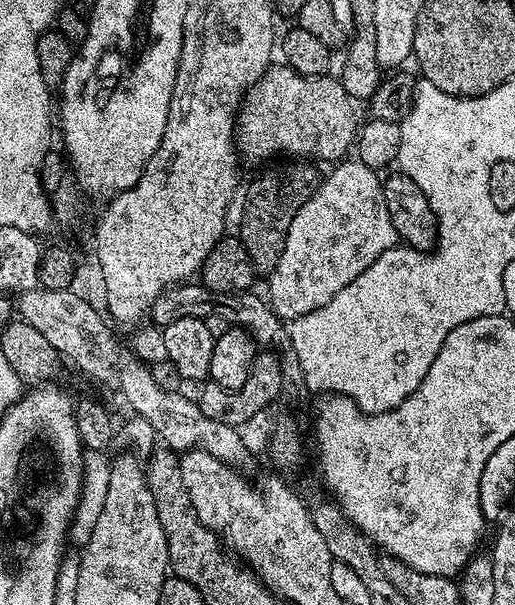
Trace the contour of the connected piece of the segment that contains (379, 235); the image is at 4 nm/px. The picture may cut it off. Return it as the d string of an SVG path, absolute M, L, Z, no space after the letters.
M357 159L343 160L331 169L308 203L296 211L280 263L268 274L268 304L286 323L324 307L336 291L348 287L381 253L400 241L384 203L383 178Z

